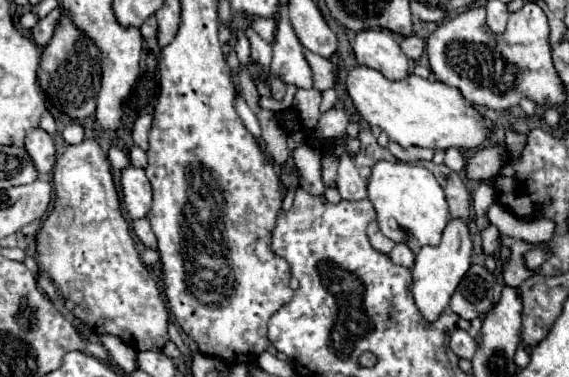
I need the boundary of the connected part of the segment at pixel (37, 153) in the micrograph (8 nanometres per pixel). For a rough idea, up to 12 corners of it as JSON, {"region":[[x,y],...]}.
{"region":[[44,129],[26,135],[38,175],[54,167],[54,141]]}

